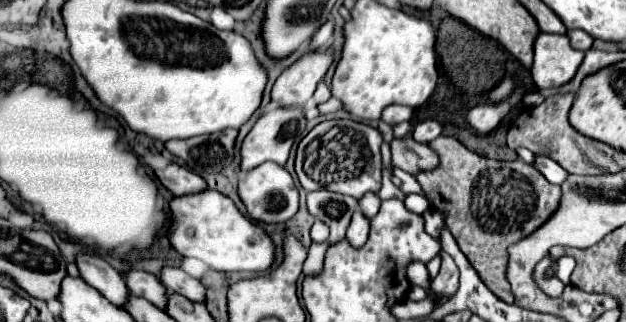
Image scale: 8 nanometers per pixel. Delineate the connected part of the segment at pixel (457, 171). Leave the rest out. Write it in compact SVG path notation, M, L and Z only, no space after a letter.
M439 135L435 141L429 141L429 147L437 153L439 165L433 171L419 171L415 179L419 181L429 205L445 215L445 227L479 273L481 281L499 299L513 303L513 293L505 281L507 247L547 221L549 213L553 213L561 201L559 185L545 181L533 165L521 159L495 161L481 157L463 147L455 137Z

